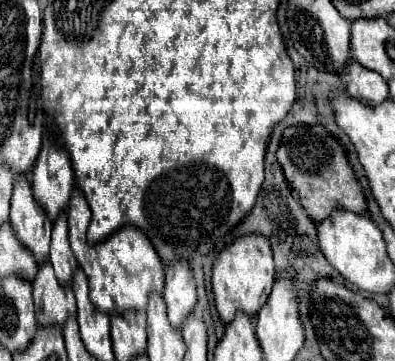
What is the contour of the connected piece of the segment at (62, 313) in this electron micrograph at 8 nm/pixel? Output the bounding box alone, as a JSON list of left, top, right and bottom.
[33,260,75,326]

